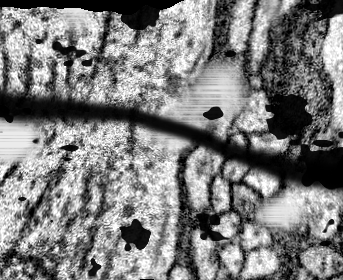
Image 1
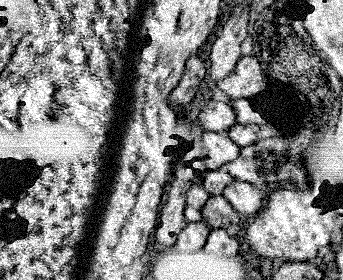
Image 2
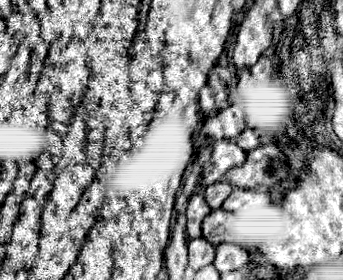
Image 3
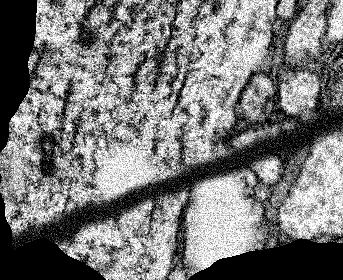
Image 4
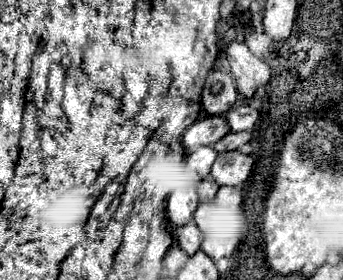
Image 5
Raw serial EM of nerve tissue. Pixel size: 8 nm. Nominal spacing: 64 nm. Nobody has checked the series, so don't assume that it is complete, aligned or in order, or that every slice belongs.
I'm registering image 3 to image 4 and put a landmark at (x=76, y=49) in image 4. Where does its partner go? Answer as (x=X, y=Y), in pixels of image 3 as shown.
(x=28, y=55)

